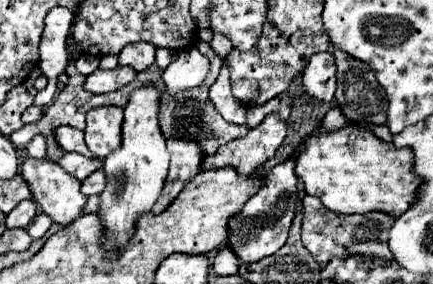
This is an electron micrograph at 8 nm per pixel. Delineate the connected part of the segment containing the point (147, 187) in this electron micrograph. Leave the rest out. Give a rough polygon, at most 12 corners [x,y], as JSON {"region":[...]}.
{"region":[[160,87],[134,89],[122,145],[104,161],[104,245],[126,245],[152,209],[170,155]]}

